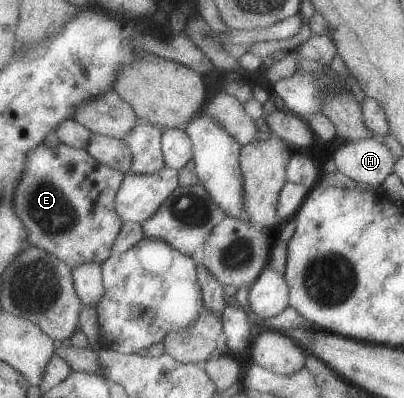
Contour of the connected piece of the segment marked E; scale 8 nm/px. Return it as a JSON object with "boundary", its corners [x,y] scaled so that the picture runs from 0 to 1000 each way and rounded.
{"boundary":[[[109,359],[69,387],[69,412],[40,482],[42,543],[67,565],[72,611],[111,626],[121,638],[156,653],[181,678],[200,663],[245,658],[255,663],[277,641],[280,613],[290,608],[309,555],[290,533],[290,487],[312,440],[238,394],[215,374],[181,372],[161,359],[116,367]]]}

